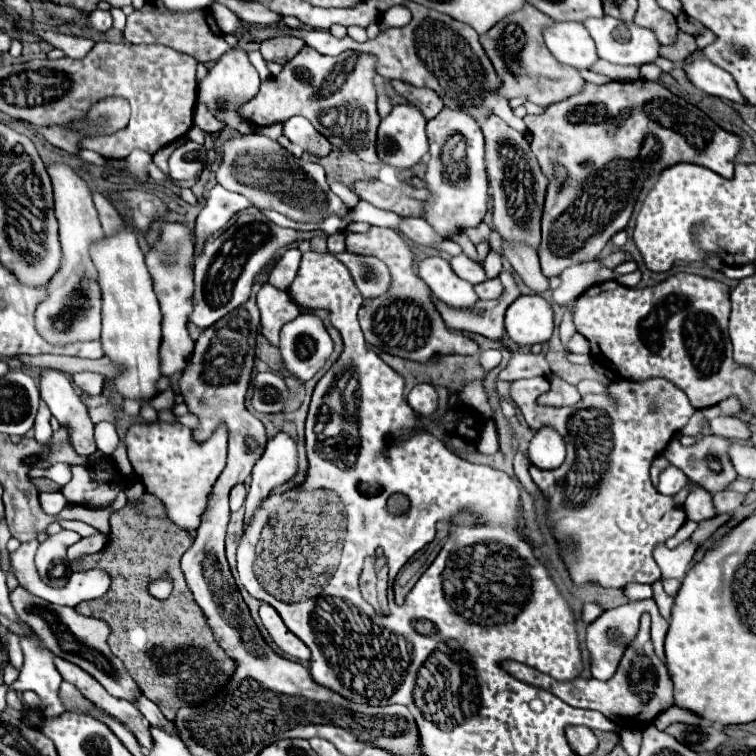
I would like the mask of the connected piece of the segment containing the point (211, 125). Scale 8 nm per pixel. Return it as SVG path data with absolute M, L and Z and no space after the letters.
M196 105L196 113L194 113L194 123L200 125L202 131L206 133L218 133L224 129L224 123L220 123L218 119L214 119L214 115L208 113L208 109L204 105Z

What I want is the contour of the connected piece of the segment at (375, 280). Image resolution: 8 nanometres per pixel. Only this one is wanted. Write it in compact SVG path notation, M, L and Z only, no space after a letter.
M350 251L338 253L336 259L348 267L348 271L354 277L356 287L360 289L360 293L366 299L376 299L376 297L388 293L388 287L392 285L392 275L380 259L354 255Z

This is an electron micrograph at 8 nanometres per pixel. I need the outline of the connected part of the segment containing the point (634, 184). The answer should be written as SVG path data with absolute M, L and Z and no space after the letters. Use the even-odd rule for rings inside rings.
M610 81L606 85L594 85L594 83L586 83L584 85L584 91L578 91L578 95L572 95L560 103L552 103L542 115L526 115L524 117L524 123L528 125L528 131L532 133L532 153L536 155L544 175L550 179L550 187L548 187L548 193L546 193L546 203L544 203L544 217L542 217L542 243L540 243L540 249L538 249L538 255L540 255L540 265L542 265L542 273L546 277L558 277L566 267L572 267L572 265L578 265L578 263L586 263L586 261L594 261L602 247L622 229L626 229L628 225L628 219L632 215L632 209L634 209L634 203L636 203L636 197L640 193L640 185L644 179L648 179L652 173L660 173L664 167L670 167L674 163L680 163L680 161L688 161L688 163L696 163L696 165L704 165L712 171L716 171L718 175L726 179L731 179L734 176L734 157L740 149L740 139L732 133L726 133L724 129L720 129L704 111L700 111L698 107L686 103L684 99L672 95L666 87L662 87L660 83L652 83L652 81ZM560 163L566 171L568 171L568 183L566 187L560 187L556 183L556 169L554 165Z

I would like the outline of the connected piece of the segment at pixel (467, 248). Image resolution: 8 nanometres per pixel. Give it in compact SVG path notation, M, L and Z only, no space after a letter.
M456 233L456 235L450 235L450 239L452 241L456 241L460 247L462 247L462 251L468 255L468 257L472 257L476 263L480 263L480 259L478 259L478 253L476 253L476 247L474 247L474 243L464 235L464 233Z

